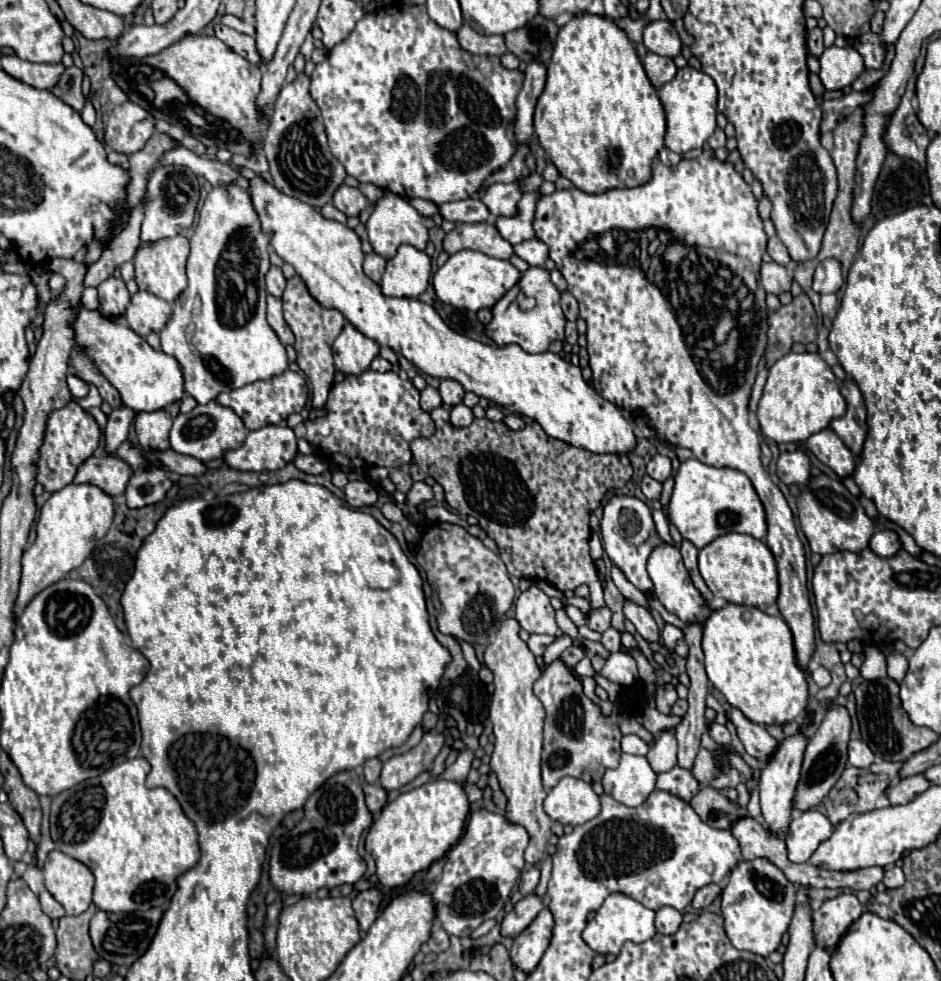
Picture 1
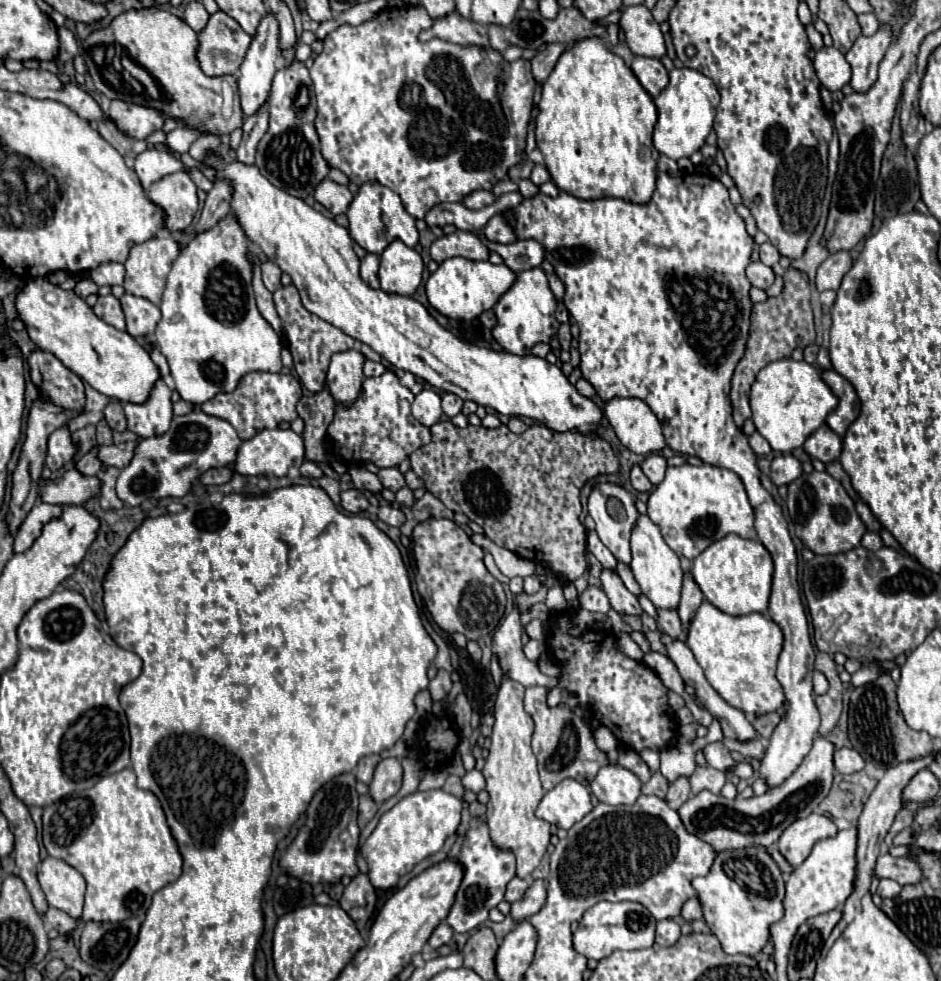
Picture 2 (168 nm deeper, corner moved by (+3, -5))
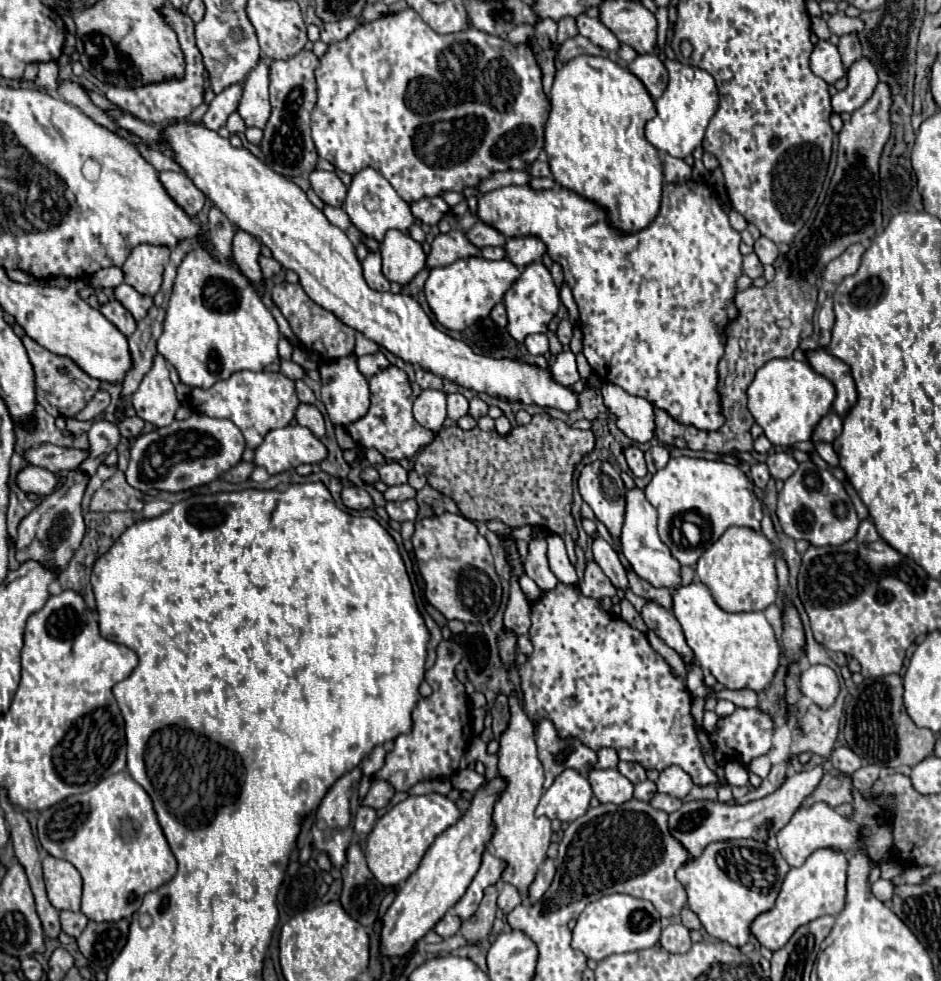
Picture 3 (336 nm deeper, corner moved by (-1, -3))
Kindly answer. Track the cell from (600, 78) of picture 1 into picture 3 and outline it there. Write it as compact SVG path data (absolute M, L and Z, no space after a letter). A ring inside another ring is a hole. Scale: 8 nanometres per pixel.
M577 56L557 70L549 94L551 112L545 122L545 152L557 184L607 208L611 224L623 232L645 228L659 212L663 166L659 150L647 142L645 124L655 116L655 104L643 82L603 56Z

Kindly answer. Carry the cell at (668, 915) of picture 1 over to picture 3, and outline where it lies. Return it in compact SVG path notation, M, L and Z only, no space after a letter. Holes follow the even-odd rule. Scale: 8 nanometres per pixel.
M669 924L667 928L663 928L661 932L661 946L669 952L675 954L683 954L691 948L691 938L689 938L689 930L683 924Z

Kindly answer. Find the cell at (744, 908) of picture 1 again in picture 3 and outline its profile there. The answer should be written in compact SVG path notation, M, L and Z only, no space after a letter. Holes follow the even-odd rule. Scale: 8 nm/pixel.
M729 840L709 844L699 858L683 864L677 872L677 880L685 886L689 896L687 906L699 916L703 928L711 936L741 948L755 940L751 924L759 914L773 910L787 872L789 864L781 852L769 850L765 842Z

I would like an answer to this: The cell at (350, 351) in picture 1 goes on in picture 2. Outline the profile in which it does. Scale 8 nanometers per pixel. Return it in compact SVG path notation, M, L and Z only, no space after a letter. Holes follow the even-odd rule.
M347 350L333 354L327 370L327 388L337 404L351 406L361 392L363 382L363 354L359 350Z

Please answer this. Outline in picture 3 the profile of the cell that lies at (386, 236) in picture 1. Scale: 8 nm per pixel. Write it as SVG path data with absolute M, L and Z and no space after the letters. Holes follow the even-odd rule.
M365 168L363 172L357 172L353 176L353 182L349 186L349 192L347 192L347 200L343 204L345 212L349 214L353 226L363 232L365 236L381 242L383 236L387 234L387 230L395 228L395 230L401 230L405 234L409 234L409 228L411 224L415 222L415 216L411 212L411 206L395 192L395 188L373 168Z

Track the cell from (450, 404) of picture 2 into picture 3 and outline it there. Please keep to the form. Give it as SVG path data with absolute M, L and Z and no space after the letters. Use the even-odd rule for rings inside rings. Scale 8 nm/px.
M449 394L447 396L447 416L451 420L459 420L469 410L469 402L463 394Z

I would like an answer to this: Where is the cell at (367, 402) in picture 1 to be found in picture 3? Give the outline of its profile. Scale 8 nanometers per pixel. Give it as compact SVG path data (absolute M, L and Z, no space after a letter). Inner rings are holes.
M389 366L383 372L375 374L369 380L369 390L371 390L369 412L347 426L347 432L351 434L351 438L361 448L365 448L365 450L375 448L385 456L385 460L399 462L403 458L415 456L421 448L425 448L425 446L429 446L433 442L435 432L423 428L413 418L413 412L411 412L411 408L413 408L413 392L411 392L407 374L401 368Z

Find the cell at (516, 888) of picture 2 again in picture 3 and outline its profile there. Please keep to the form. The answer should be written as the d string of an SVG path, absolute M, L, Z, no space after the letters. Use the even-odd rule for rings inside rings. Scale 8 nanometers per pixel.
M503 884L501 890L499 890L499 900L497 900L497 906L509 914L515 906L519 906L523 900L521 900L521 894L519 890L513 886L513 884Z

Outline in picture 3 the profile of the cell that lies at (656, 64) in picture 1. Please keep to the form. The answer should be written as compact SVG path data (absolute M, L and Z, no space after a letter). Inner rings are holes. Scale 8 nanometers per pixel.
M639 54L631 64L629 70L645 84L651 98L657 100L667 88L667 68L655 54Z

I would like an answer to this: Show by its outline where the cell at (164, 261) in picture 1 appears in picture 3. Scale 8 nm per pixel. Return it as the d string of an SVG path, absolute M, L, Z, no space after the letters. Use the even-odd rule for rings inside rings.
M141 244L137 246L127 262L121 266L125 274L125 284L133 286L145 296L155 296L163 284L163 268L169 262L167 246Z

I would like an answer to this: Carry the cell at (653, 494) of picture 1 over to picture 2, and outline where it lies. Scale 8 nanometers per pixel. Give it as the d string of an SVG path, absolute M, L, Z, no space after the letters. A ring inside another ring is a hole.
M633 464L629 478L631 478L631 484L633 484L633 488L635 488L637 492L651 492L651 490L653 490L653 484L651 484L649 478L641 472L639 464Z

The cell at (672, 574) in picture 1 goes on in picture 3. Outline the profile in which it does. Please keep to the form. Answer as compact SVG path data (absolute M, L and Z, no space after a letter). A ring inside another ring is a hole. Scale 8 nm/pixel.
M639 488L627 492L627 508L625 508L625 524L623 524L621 544L623 544L623 556L629 560L633 572L641 580L649 582L655 588L667 588L671 592L675 592L681 586L681 564L671 554L669 546L665 546L663 540L659 538L657 512L647 502L643 490L639 490Z

